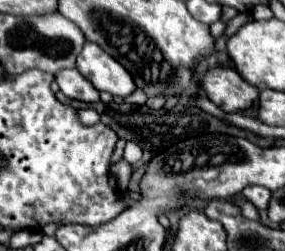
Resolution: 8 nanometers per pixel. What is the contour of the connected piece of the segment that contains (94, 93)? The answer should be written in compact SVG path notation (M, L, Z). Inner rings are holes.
M61 69L55 75L55 81L57 81L61 93L65 93L69 99L79 99L85 103L99 101L99 91L93 85L89 85L89 81L85 77L81 77L81 73L77 69Z

